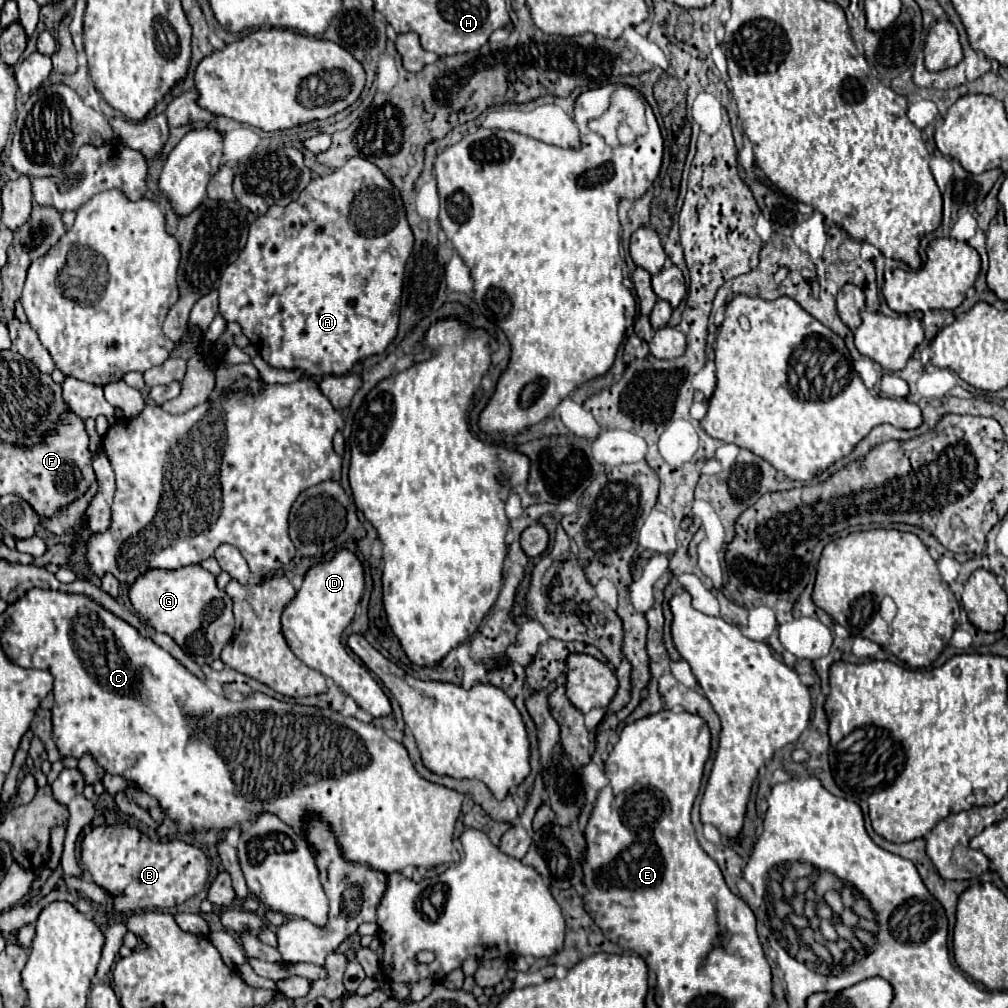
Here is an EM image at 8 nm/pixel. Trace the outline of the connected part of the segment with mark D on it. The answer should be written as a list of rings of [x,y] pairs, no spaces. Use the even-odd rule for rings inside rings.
[[[342,548],[330,560],[314,564],[296,592],[296,596],[286,604],[282,612],[282,632],[290,650],[310,668],[332,678],[356,704],[372,716],[390,714],[390,700],[372,678],[370,670],[354,660],[340,642],[344,628],[352,622],[356,604],[364,590],[364,568],[354,552]]]

